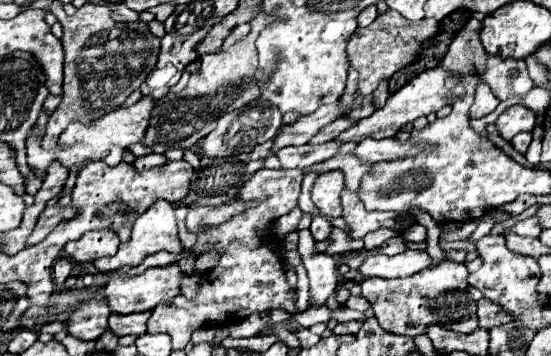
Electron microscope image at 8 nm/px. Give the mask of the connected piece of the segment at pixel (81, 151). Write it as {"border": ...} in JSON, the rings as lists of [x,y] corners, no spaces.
{"border":[[[144,96],[140,102],[128,106],[128,108],[118,108],[116,112],[110,112],[106,114],[104,118],[96,120],[92,126],[84,126],[80,122],[72,122],[68,126],[68,130],[60,136],[58,140],[58,146],[54,150],[44,150],[40,146],[42,138],[40,136],[30,136],[26,140],[26,150],[28,150],[28,166],[34,168],[34,170],[46,170],[54,160],[60,160],[64,166],[74,166],[78,162],[84,162],[84,160],[102,160],[112,146],[120,146],[120,148],[128,148],[136,142],[142,142],[144,134],[146,134],[146,128],[148,128],[148,122],[150,122],[150,116],[152,116],[152,110],[154,110],[154,100],[150,100],[150,96]]]}

